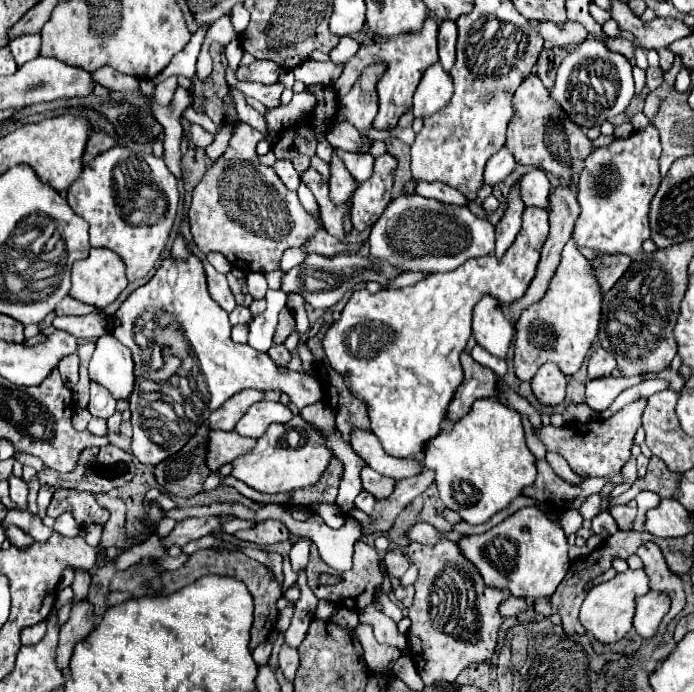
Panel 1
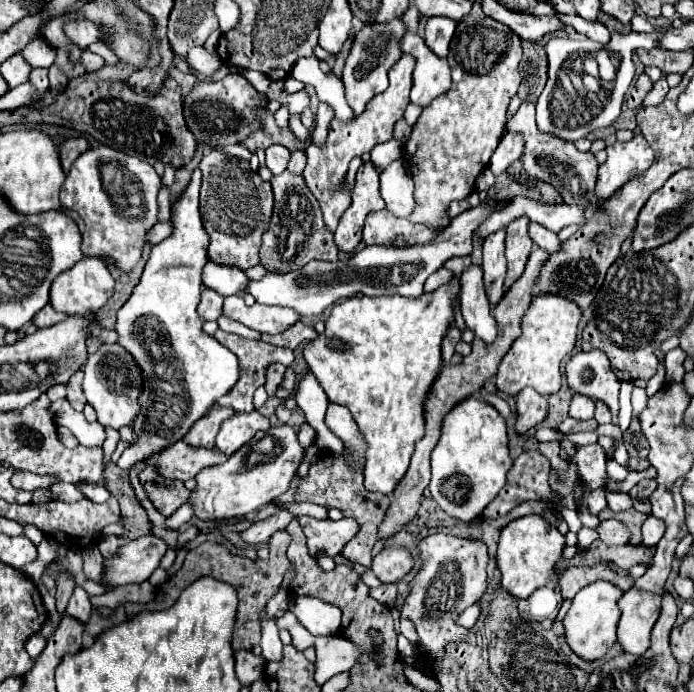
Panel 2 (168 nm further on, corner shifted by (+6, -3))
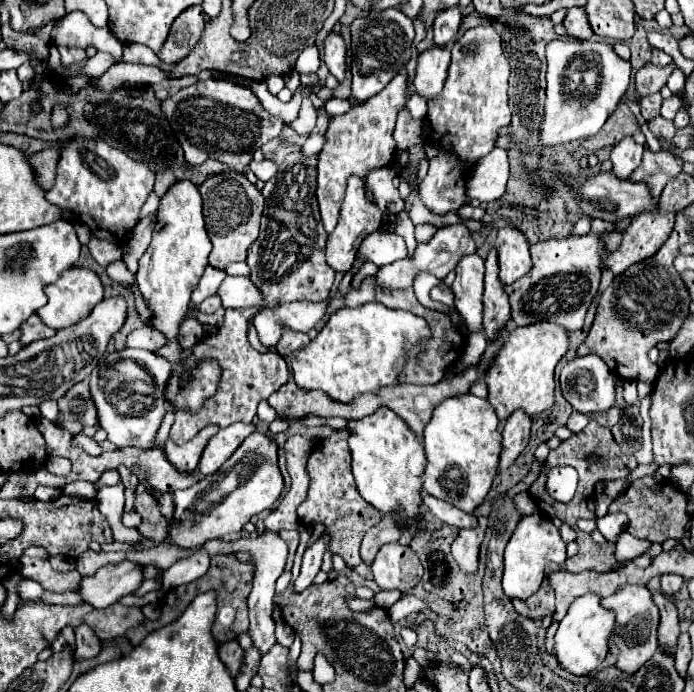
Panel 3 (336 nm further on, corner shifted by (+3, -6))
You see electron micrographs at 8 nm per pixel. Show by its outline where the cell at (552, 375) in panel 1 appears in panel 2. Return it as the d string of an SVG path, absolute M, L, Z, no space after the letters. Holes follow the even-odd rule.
M522 389L516 397L516 423L514 423L514 431L518 435L524 435L526 431L530 431L532 427L536 427L548 411L548 403L546 397L542 397L540 393L532 391L532 389Z

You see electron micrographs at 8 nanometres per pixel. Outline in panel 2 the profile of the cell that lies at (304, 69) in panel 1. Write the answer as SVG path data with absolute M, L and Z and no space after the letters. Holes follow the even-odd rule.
M406 33L402 39L402 49L412 53L416 59L414 67L414 87L410 93L410 101L426 107L432 99L440 97L450 89L450 65L444 57L434 55L422 37L416 33Z

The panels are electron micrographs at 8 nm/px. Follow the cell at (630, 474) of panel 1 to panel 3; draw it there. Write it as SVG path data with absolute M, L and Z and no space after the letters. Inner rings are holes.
M654 462L646 465L638 465L637 470L633 470L633 472L629 474L629 478L627 478L627 484L635 482L637 478L642 478L647 475L653 475L657 469L658 466Z

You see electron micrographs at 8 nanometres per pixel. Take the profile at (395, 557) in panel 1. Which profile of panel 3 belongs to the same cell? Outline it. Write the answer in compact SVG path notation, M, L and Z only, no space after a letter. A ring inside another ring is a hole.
M385 544L373 564L373 578L381 590L399 590L407 592L421 580L423 566L417 560L417 554L403 544Z

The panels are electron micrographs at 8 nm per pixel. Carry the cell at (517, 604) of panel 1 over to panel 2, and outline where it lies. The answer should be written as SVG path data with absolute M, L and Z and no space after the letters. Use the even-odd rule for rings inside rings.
M474 604L468 608L466 608L462 613L459 614L456 619L456 623L465 628L473 627L479 619L481 614L481 609L478 604Z

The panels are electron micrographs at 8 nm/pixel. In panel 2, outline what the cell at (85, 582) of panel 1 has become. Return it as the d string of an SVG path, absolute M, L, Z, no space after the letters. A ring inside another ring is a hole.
M76 587L74 595L72 595L70 603L68 603L66 613L68 613L70 617L78 619L78 621L84 623L84 625L88 623L90 613L92 613L92 605L90 605L90 601L88 601L88 593L86 593L82 587Z

